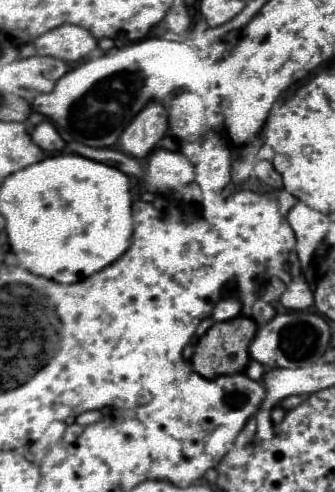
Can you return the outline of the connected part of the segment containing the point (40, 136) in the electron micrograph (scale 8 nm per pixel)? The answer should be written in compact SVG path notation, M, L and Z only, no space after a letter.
M41 122L35 126L35 130L31 132L33 142L43 148L45 152L61 152L65 148L63 138L59 136L59 132L51 126L51 122Z

